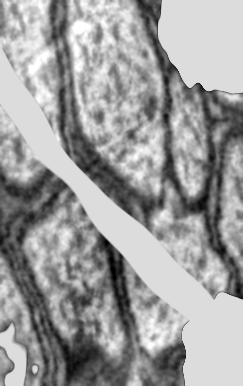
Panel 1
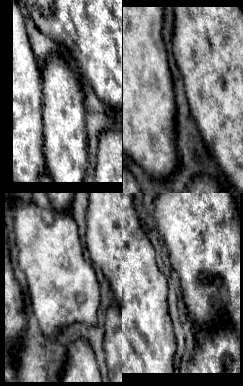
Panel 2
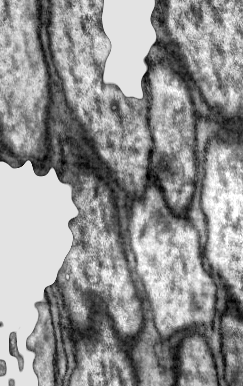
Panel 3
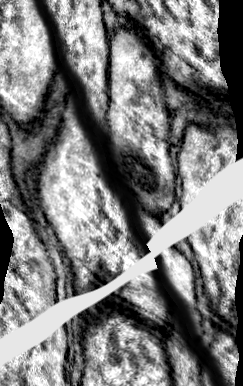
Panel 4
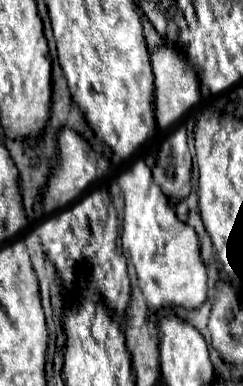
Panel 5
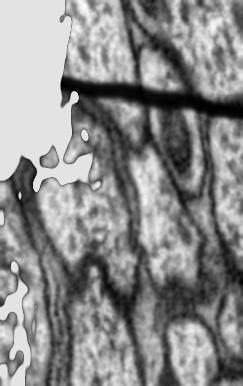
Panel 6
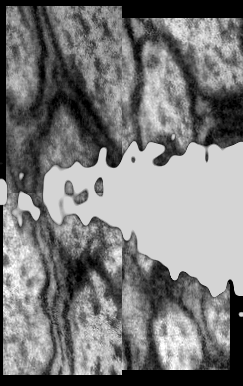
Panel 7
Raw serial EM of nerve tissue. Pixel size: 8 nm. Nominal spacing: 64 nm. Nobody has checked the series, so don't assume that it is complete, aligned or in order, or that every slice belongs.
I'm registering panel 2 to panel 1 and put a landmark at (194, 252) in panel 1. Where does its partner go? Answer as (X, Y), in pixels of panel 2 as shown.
(63, 258)

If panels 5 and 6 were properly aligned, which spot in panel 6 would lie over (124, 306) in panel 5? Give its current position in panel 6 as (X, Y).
(132, 303)

